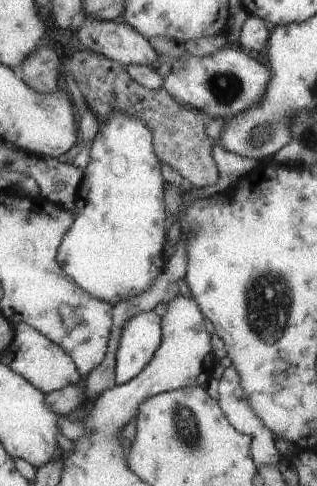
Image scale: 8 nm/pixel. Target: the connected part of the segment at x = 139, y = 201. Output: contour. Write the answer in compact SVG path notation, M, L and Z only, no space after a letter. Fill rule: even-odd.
M112 112L109 120L99 123L97 135L94 137L90 149L90 160L88 161L87 167L82 171L82 182L77 190L77 206L72 212L72 214L75 215L75 219L69 231L64 235L56 255L56 260L59 267L61 267L81 289L84 289L93 298L106 301L112 306L136 294L147 291L165 269L164 245L166 244L166 231L169 223L167 223L167 217L164 214L165 180L160 171L161 163L162 161L155 155L152 146L150 129L141 120L136 120L132 116L126 116L124 112Z

